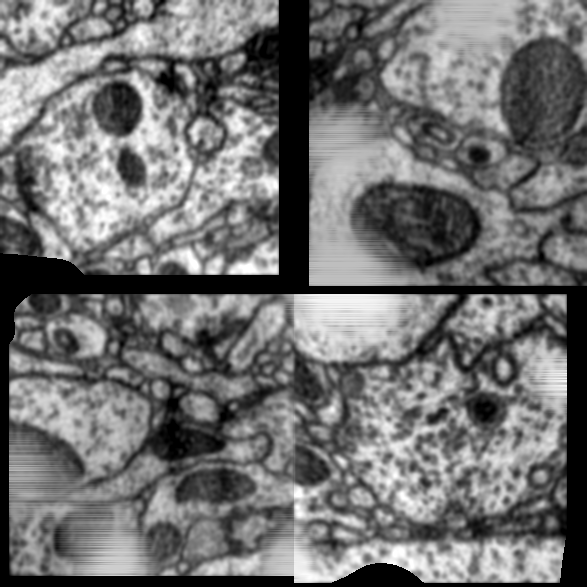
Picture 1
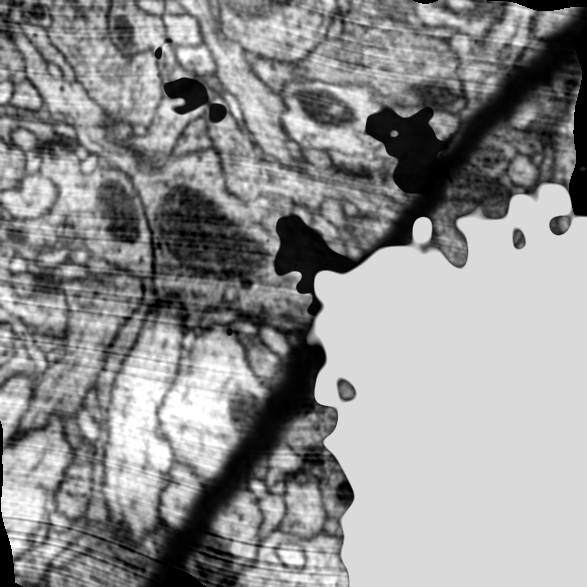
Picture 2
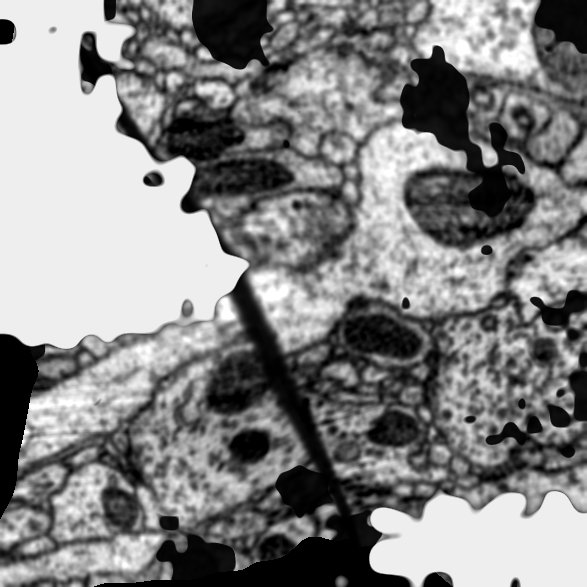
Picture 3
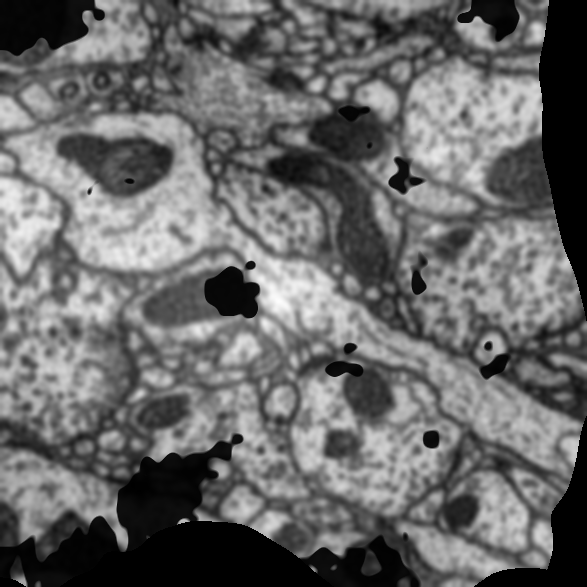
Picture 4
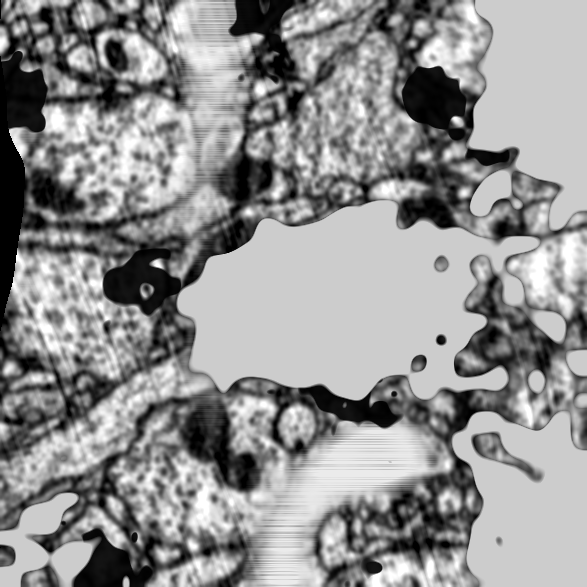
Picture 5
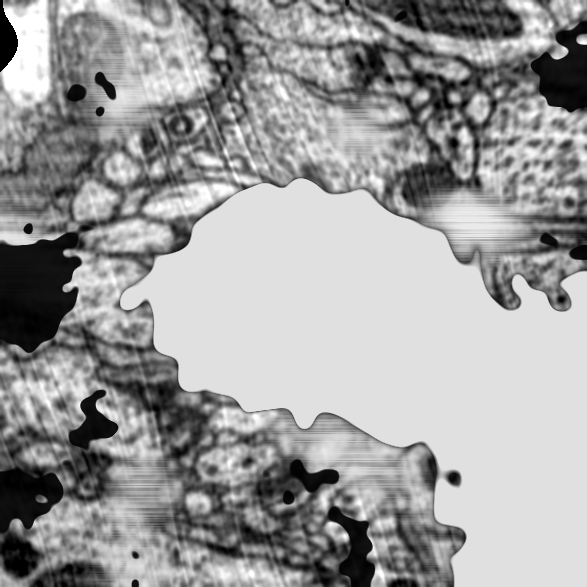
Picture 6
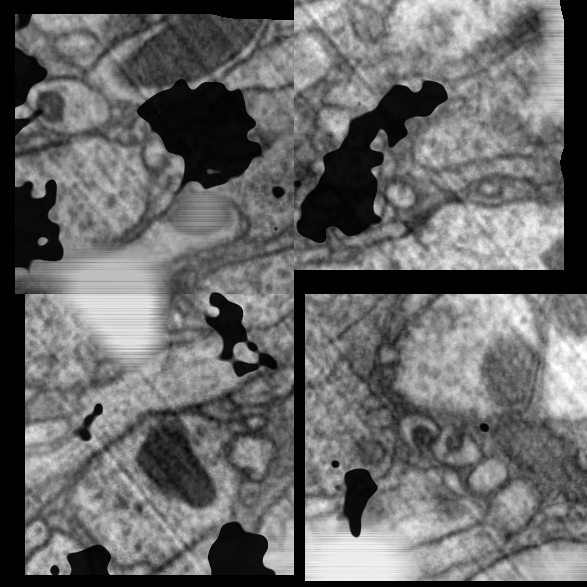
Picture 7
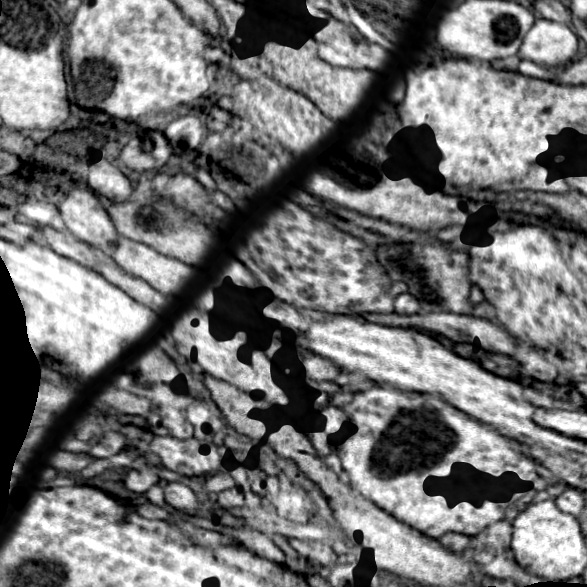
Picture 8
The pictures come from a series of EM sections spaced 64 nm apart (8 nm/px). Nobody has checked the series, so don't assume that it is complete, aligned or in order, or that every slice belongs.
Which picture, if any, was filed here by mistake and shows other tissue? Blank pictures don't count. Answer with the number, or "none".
2

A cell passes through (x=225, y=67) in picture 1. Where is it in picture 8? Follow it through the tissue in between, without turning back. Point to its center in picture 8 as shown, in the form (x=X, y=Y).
(x=317, y=368)

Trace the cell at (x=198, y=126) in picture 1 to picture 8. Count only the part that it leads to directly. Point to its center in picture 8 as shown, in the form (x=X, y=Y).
(x=331, y=426)

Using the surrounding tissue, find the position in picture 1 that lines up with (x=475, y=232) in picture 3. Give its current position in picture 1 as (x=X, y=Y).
(x=421, y=252)

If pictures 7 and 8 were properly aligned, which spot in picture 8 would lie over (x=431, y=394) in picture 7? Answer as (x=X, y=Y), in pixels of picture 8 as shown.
(x=174, y=96)

